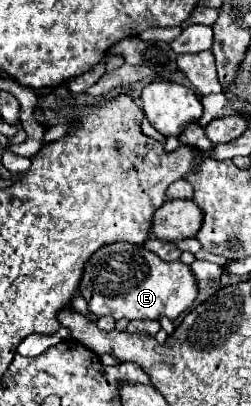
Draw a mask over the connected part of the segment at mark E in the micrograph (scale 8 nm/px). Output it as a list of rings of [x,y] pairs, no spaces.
[[[113,243],[103,247],[103,251],[95,253],[83,273],[81,281],[81,297],[87,299],[89,311],[95,317],[111,315],[113,319],[161,319],[167,317],[175,321],[185,309],[189,309],[197,297],[197,279],[191,271],[189,265],[181,261],[163,261],[155,253],[147,251],[143,245],[133,245],[133,243]]]

